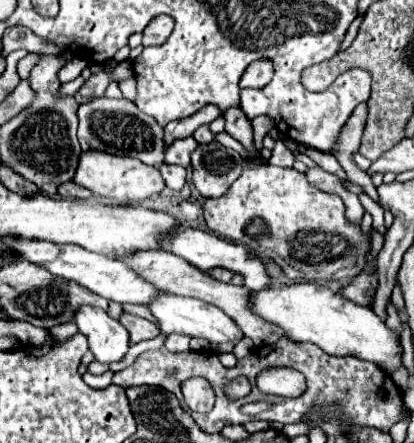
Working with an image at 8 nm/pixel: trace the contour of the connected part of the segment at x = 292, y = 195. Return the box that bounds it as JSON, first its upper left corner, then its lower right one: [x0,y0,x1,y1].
[204,165,368,281]

